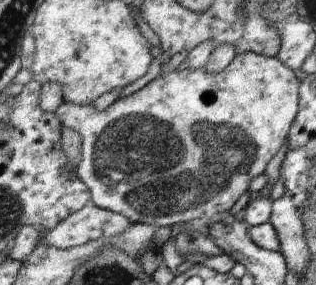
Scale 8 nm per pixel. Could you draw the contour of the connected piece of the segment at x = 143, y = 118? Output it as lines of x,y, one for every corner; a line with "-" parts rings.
239,53
239,55
233,57
233,61
223,71
219,71
215,75
207,73
205,67
193,69
193,71
191,69
185,69
185,71
175,69
175,71
159,75
157,79
153,79
151,83
141,87
137,93
131,93
129,97
113,103
105,111
97,111
93,105
77,105
77,103
65,101
57,109
57,115
61,117
61,121
67,127
77,131
83,139
83,149
81,149
83,159
81,159
81,165
77,167
75,173
93,191
91,203
97,205
97,207
111,209
115,213
127,215
131,225
151,225
153,229
157,229
157,227
163,227
163,225
171,227
175,223
187,223
191,219
203,219
203,217
209,219
215,213
231,209
231,205
243,193
249,193
249,181
265,171
265,165
269,163
269,159
283,145
283,139
289,135
289,127
291,127
291,123
297,115
297,105
299,105
299,79
295,79
295,75
289,67
285,67
277,59
267,59
267,57
257,55
257,53

